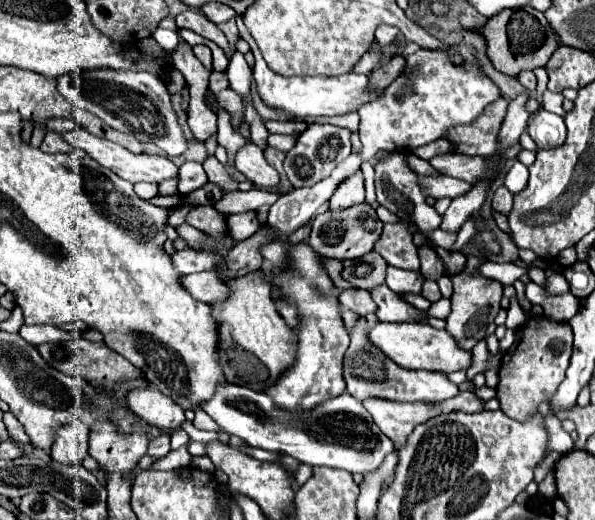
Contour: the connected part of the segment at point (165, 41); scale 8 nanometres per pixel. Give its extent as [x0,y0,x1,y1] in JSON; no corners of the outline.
[153,28,179,52]

